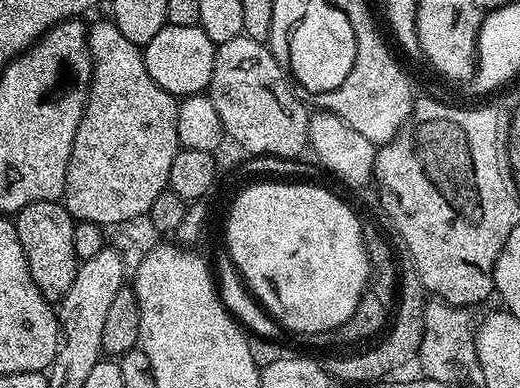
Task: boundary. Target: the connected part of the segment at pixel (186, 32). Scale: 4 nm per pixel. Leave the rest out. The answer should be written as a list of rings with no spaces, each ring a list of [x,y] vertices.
[[[166,24],[142,49],[144,67],[148,67],[148,75],[156,79],[164,91],[168,91],[176,99],[193,97],[195,93],[206,93],[210,88],[212,67],[214,66],[215,44],[197,25],[192,27],[176,27]]]

